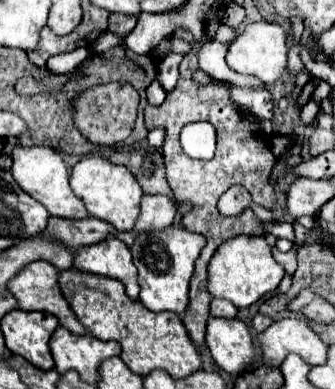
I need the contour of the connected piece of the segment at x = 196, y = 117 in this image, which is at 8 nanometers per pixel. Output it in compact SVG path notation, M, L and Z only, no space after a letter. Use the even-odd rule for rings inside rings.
M188 52L180 64L180 80L176 88L166 96L166 100L160 106L146 106L144 108L144 124L148 130L164 128L164 144L160 148L160 154L164 158L166 166L166 180L172 192L178 200L190 200L192 210L182 216L182 224L188 232L198 232L206 238L206 246L202 248L200 258L196 260L196 270L190 282L190 304L188 312L184 314L184 326L192 338L192 342L202 348L204 336L206 336L206 322L210 318L210 292L208 292L208 264L218 250L220 244L224 244L230 238L236 238L240 234L244 236L264 236L264 222L246 208L238 216L222 216L216 208L218 198L234 184L242 184L250 190L252 200L256 204L262 204L268 210L274 210L276 206L276 190L270 184L270 170L276 164L276 158L266 142L266 138L256 138L250 130L252 120L242 114L236 104L230 98L230 86L228 84L198 84L194 80L194 72L198 70L198 54ZM190 122L210 122L216 128L218 134L218 146L216 154L210 162L192 160L184 154L180 146L180 130Z

